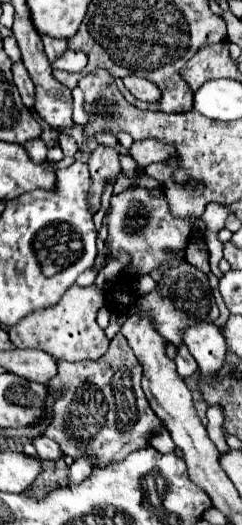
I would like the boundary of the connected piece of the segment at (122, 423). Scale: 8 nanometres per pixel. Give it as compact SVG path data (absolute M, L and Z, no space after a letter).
M122 333L114 335L106 355L98 361L58 363L58 375L48 381L48 387L58 391L58 403L54 403L56 417L44 435L54 439L62 453L74 459L82 451L102 451L102 459L96 465L124 459L130 451L146 447L162 421L150 409L140 379L142 367Z

